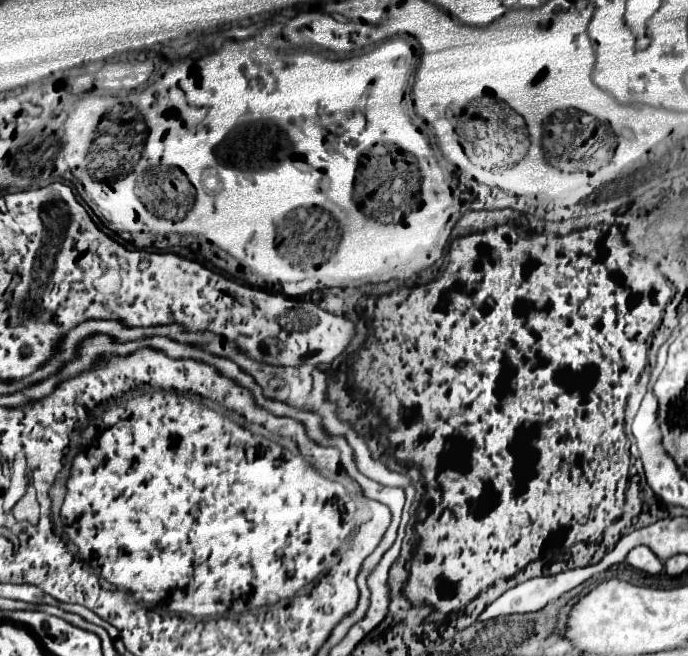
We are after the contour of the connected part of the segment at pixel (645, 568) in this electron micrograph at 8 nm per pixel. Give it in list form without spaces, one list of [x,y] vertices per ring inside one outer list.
[[[646,546],[634,548],[634,550],[628,554],[626,562],[628,562],[632,568],[642,570],[642,572],[646,572],[646,574],[660,574],[662,568],[664,568],[662,560],[660,560],[650,548],[646,548]]]

